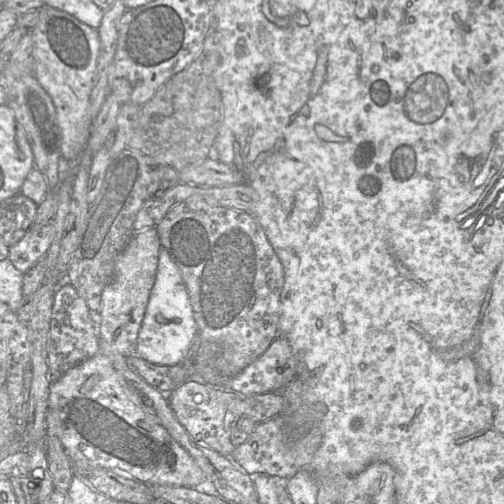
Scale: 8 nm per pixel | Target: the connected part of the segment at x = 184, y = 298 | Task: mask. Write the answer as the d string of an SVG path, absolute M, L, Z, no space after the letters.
M161 247L155 282L138 333L136 354L155 365L177 365L186 357L197 332L190 297L181 272L169 252Z

